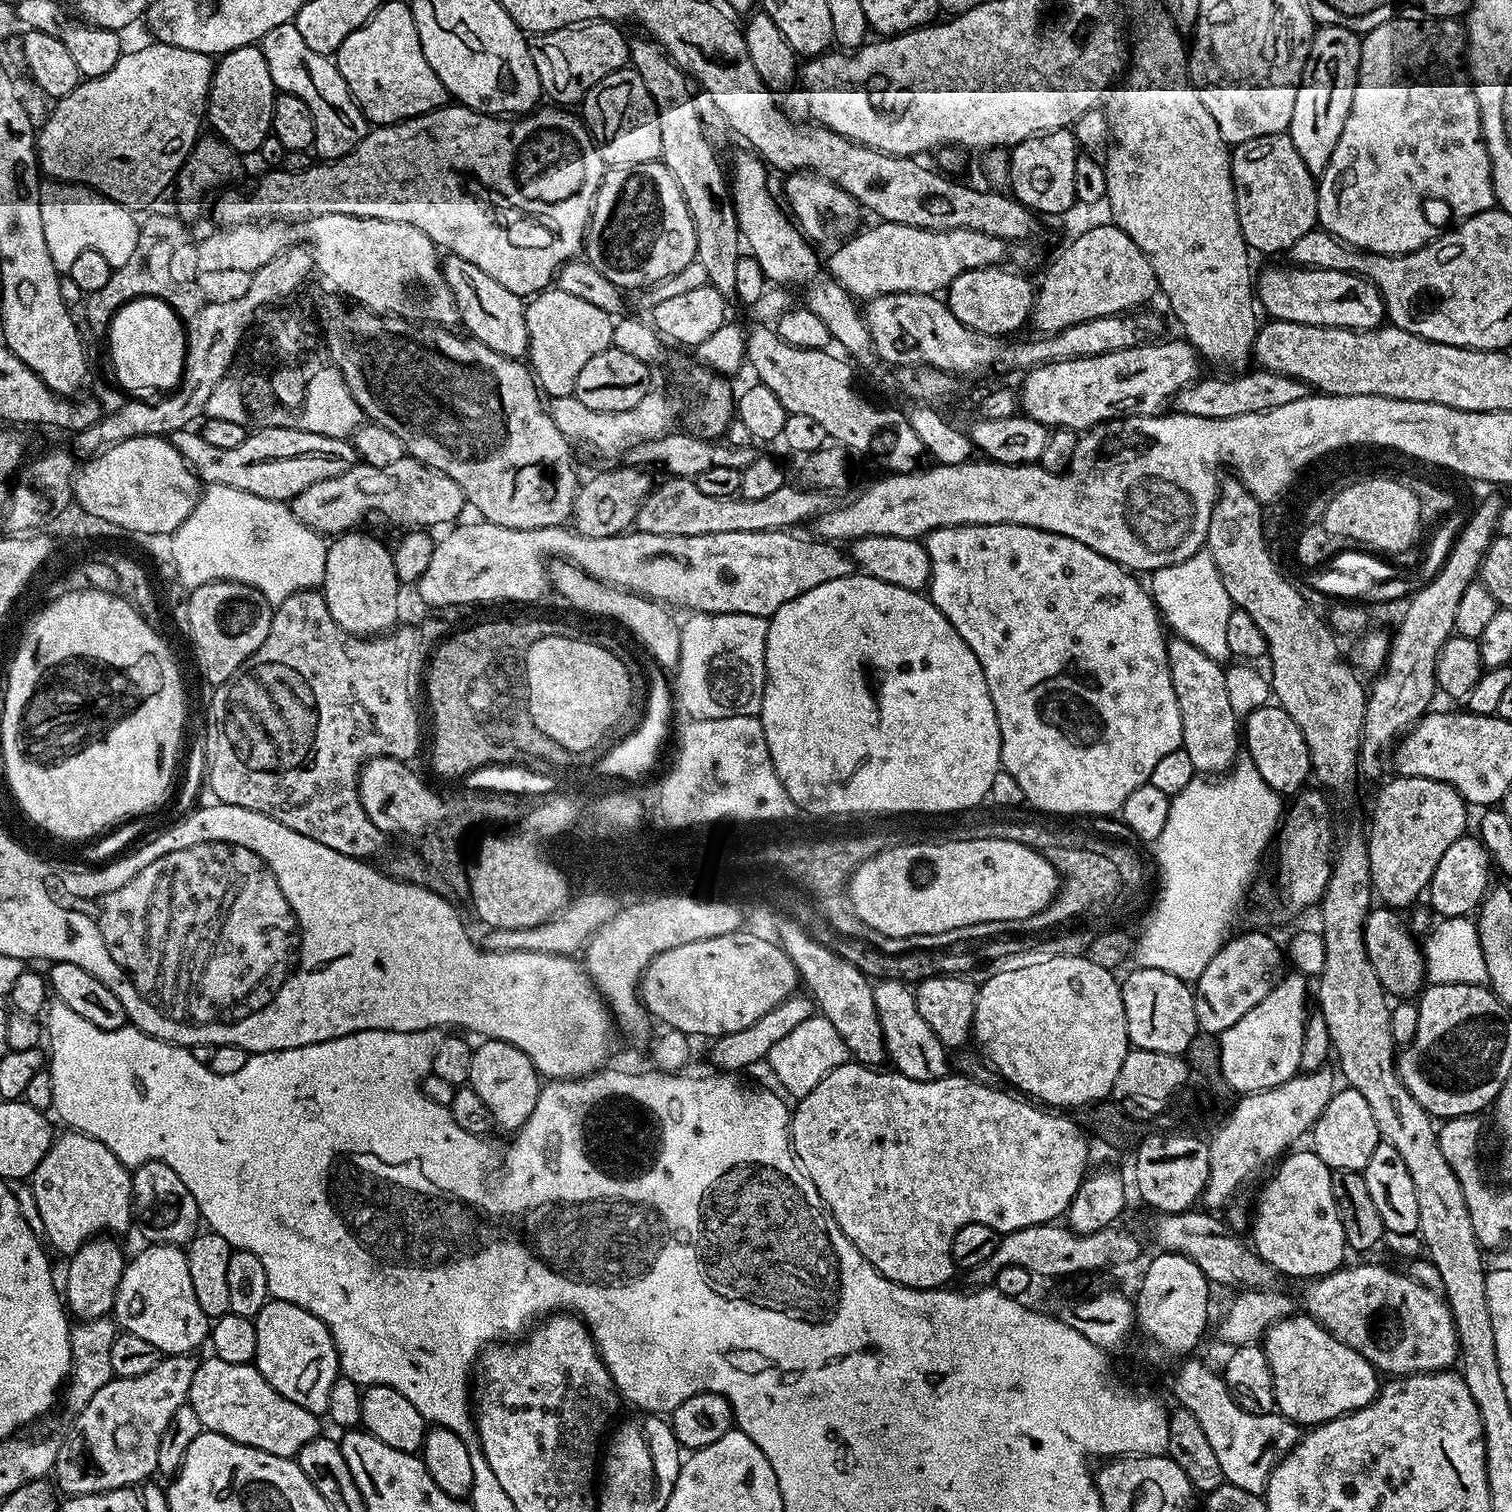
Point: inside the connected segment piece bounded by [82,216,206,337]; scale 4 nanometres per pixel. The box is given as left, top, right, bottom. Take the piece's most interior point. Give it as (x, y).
(163, 264)

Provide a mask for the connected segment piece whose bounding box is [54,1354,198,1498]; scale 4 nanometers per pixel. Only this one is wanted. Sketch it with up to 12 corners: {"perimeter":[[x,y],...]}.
{"perimeter":[[197,1357],[115,1377],[63,1433],[65,1497],[136,1488]]}

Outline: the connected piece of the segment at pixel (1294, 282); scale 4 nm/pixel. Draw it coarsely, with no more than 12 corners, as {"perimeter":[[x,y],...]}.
{"perimeter":[[1266,269],[1254,284],[1271,319],[1356,332],[1385,323],[1354,272]]}

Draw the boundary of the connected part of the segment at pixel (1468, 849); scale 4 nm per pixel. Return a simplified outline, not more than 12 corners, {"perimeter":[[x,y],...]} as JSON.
{"perimeter":[[1475,835],[1460,836],[1426,889],[1440,918],[1472,916],[1494,865]]}

